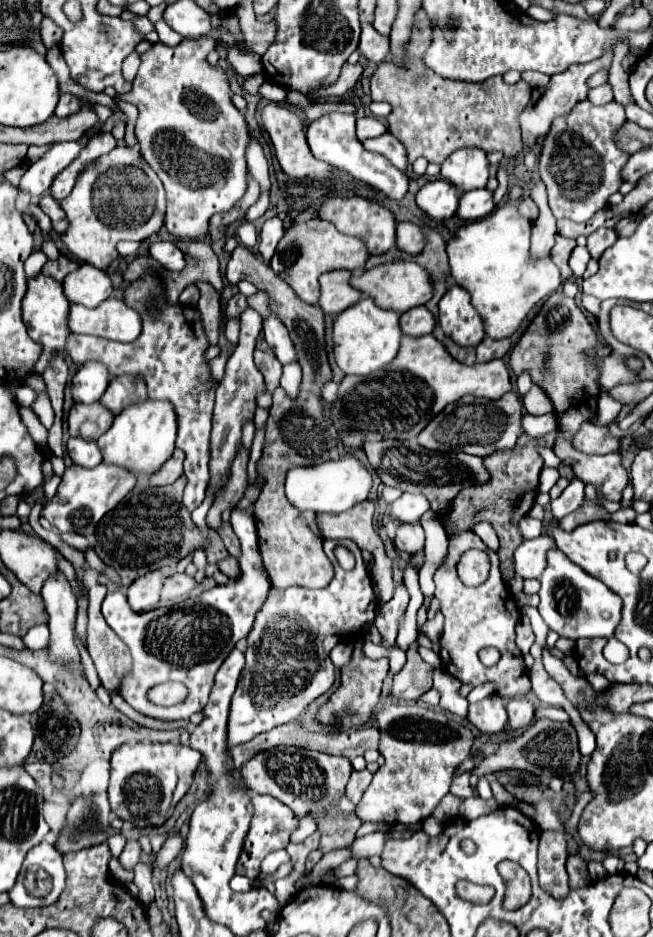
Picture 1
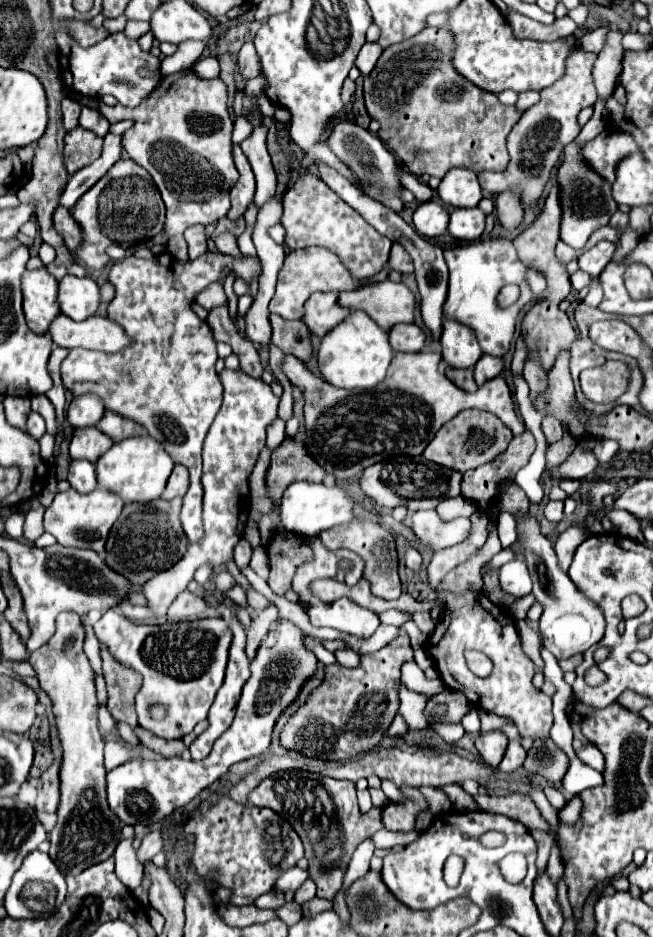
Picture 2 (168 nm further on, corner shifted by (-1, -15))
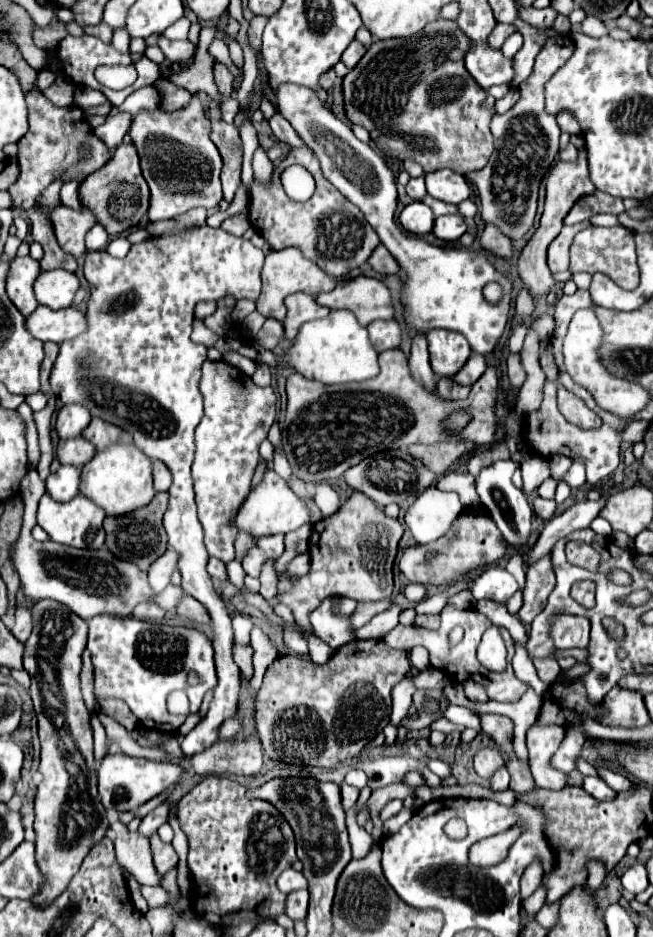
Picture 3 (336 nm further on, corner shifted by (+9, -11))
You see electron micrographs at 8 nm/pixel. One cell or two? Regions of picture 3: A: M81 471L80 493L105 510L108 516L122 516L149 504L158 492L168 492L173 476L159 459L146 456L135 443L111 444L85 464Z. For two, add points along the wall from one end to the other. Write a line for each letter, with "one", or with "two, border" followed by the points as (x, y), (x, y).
A: two, border (152, 459), (152, 480), (153, 488), (156, 492)

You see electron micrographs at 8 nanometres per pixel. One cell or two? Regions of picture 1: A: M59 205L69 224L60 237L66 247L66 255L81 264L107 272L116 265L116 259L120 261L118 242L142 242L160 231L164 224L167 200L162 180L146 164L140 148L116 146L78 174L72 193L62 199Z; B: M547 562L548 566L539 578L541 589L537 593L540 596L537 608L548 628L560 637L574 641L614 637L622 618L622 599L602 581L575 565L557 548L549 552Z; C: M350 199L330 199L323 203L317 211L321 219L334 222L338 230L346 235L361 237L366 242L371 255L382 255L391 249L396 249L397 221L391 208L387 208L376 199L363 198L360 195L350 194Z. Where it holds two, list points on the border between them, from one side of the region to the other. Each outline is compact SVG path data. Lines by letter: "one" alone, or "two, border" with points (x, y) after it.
A: one
B: one
C: one

